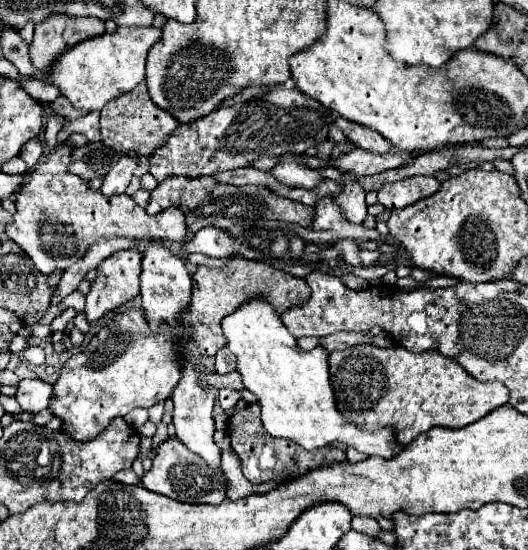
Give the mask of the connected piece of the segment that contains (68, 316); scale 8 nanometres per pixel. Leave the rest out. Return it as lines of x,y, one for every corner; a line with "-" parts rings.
65,309
65,311
51,323
51,331
53,331
53,333
55,333
55,331
63,331
65,325
67,325
75,315
77,315
75,309

